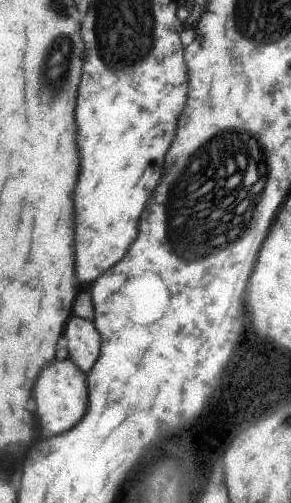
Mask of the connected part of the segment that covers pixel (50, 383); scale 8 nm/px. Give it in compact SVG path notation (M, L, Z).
M67 357L65 360L50 362L40 370L38 384L34 384L34 402L36 402L36 418L38 426L44 434L44 438L49 438L73 428L87 408L88 394L85 382L86 374L82 373Z

